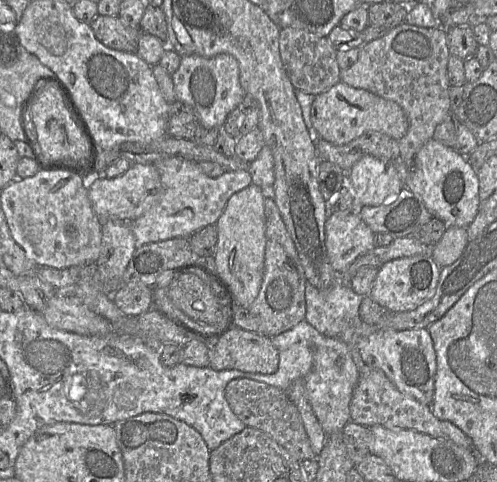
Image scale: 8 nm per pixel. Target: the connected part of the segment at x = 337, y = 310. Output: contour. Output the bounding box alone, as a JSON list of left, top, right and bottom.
[305,275,363,340]

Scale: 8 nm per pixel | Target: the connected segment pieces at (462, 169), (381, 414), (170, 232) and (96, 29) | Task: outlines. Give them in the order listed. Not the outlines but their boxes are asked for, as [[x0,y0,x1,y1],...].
[[405,138,479,228],[350,364,475,453],[127,157,252,248],[90,15,143,53]]

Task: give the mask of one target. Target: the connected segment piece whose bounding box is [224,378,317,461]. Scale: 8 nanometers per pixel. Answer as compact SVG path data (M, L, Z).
M237 378L228 382L224 395L232 412L247 427L266 433L300 461L317 458L311 448L299 411L285 391L263 382Z

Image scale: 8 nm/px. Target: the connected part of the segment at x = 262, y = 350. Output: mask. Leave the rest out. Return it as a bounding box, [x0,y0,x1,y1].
[208,327,278,374]

